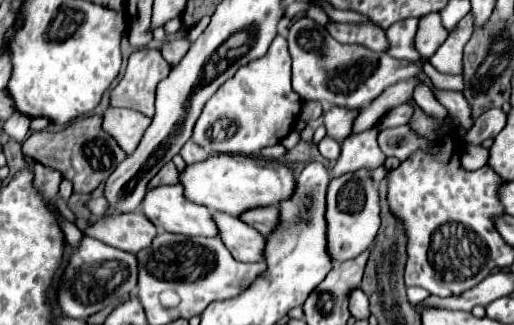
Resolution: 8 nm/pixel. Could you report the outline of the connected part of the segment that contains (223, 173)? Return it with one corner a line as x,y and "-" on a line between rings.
209,155
205,161
187,165
179,173
179,183
185,189
185,197
193,203
205,205
209,211
223,211
233,217
239,217
247,207
277,205
281,199
287,199
293,193
295,175
285,163
269,161
263,157
249,155

